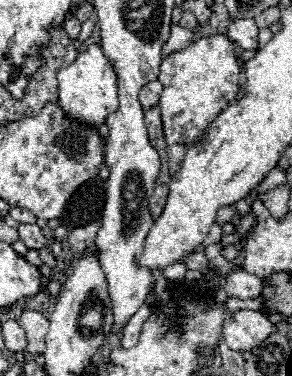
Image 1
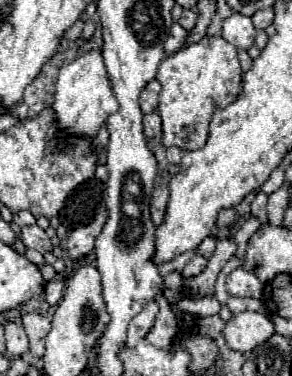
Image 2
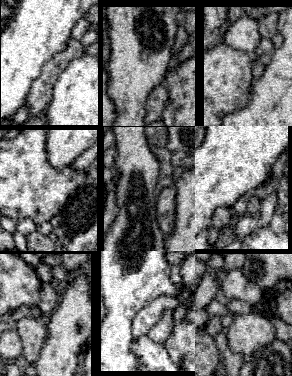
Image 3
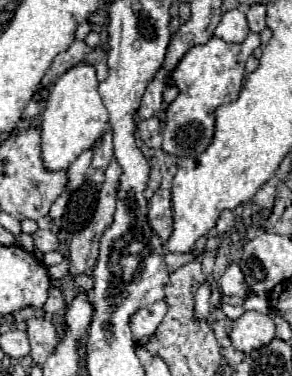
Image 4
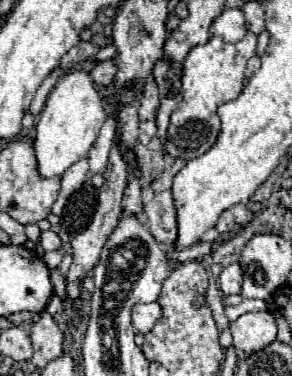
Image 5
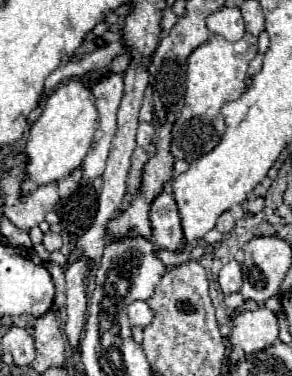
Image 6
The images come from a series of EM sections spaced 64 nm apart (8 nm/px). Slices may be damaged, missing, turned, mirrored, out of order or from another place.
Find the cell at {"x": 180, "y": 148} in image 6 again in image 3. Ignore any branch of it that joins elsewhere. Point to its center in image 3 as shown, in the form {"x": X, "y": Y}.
{"x": 217, "y": 84}

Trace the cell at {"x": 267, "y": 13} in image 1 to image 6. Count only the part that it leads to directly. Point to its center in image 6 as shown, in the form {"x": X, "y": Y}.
{"x": 251, "y": 10}

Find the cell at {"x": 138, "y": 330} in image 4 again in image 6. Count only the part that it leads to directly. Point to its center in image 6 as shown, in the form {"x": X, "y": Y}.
{"x": 141, "y": 315}

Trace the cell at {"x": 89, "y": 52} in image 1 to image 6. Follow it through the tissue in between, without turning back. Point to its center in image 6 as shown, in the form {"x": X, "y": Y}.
{"x": 59, "y": 141}

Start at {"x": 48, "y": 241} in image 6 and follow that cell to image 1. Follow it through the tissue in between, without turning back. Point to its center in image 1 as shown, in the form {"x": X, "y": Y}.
{"x": 30, "y": 234}

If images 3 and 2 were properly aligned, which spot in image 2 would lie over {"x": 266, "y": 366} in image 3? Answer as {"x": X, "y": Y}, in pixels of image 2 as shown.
{"x": 266, "y": 363}

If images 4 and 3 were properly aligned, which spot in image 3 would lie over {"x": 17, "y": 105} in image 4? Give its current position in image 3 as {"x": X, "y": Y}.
{"x": 17, "y": 104}

